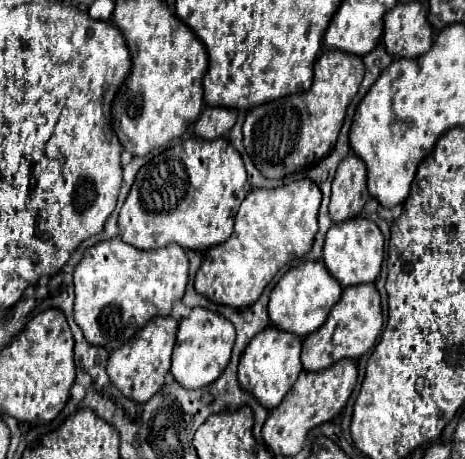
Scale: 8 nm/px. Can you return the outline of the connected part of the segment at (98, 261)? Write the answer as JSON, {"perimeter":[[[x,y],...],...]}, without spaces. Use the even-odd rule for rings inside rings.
{"perimeter":[[[121,238],[103,240],[87,248],[75,268],[75,322],[91,344],[115,350],[151,318],[171,314],[173,304],[185,292],[187,272],[187,254],[177,244],[159,250],[135,250]]]}

